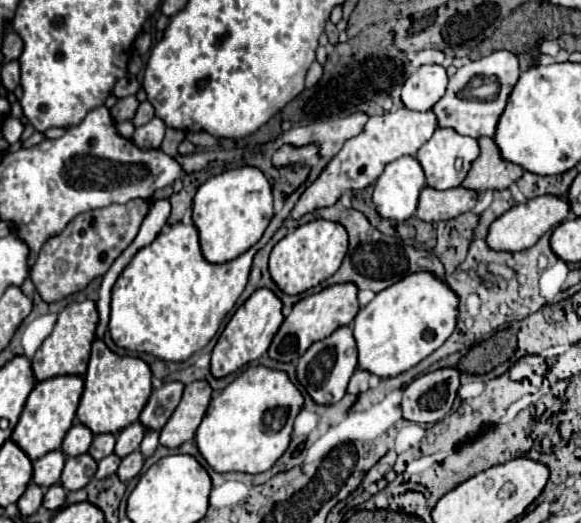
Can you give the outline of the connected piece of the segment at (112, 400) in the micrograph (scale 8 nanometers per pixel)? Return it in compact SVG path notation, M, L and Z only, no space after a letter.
M95 339L83 383L85 387L77 409L79 423L89 427L93 435L115 435L139 419L139 413L151 395L151 369L137 357L119 357L101 339Z

